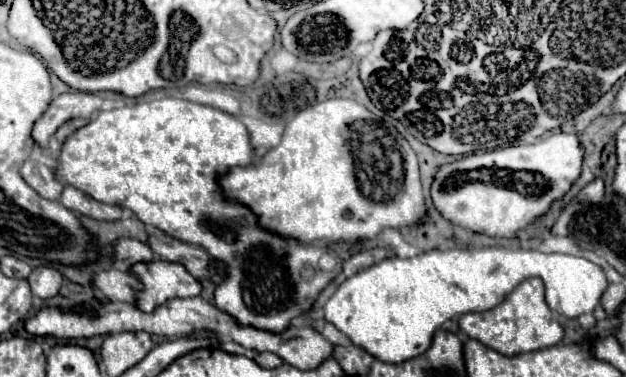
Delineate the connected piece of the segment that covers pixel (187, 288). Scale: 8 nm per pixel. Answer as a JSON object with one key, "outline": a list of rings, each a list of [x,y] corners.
{"outline":[[[161,259],[151,263],[137,263],[133,273],[145,285],[145,289],[137,293],[137,307],[143,311],[153,311],[157,305],[173,297],[195,297],[201,293],[201,283],[191,277],[183,265],[177,263],[167,263]]]}

